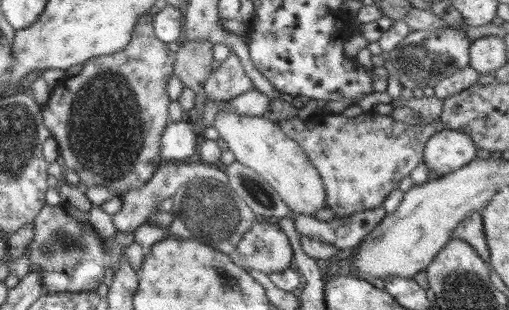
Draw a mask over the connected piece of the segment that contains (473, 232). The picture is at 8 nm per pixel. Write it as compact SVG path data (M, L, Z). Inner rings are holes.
M473 211L467 215L451 232L451 239L463 239L465 243L469 243L475 253L489 265L489 247L485 239L485 233L482 223L482 213Z

